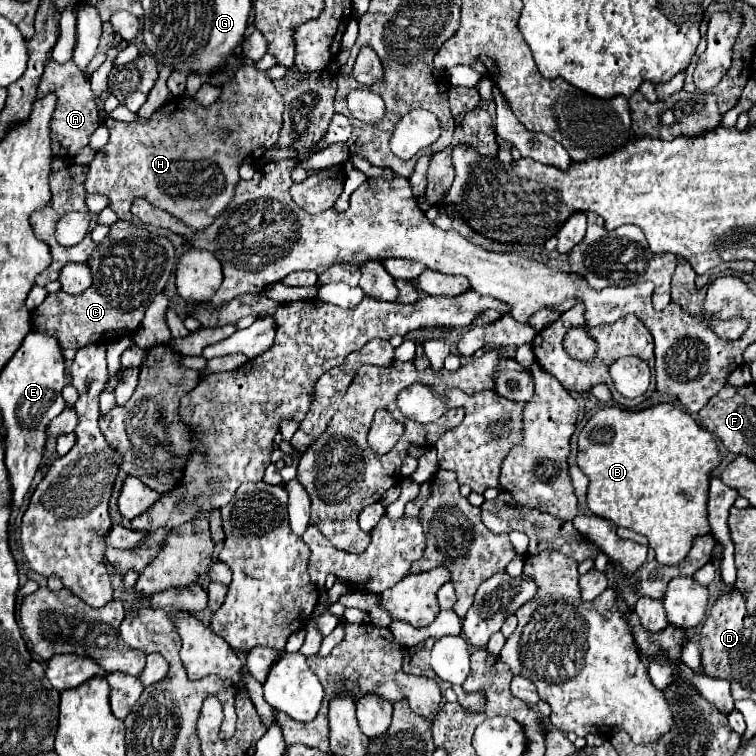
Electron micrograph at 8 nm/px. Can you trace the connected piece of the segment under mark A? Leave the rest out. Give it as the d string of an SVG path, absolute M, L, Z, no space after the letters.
M53 60L47 62L45 74L41 80L41 92L37 96L45 94L55 94L57 96L57 108L53 112L51 120L51 148L53 156L65 158L75 154L79 148L89 144L89 136L99 128L99 116L93 100L93 92L81 70L73 62L57 64Z

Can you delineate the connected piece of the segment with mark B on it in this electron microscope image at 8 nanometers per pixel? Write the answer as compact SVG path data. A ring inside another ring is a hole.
M657 404L641 412L629 412L617 406L599 410L579 434L577 464L589 478L589 508L597 516L609 518L615 526L625 526L647 536L659 564L681 562L695 538L711 534L707 520L707 492L711 472L721 464L721 454L715 436L703 430L697 420L681 408L673 404Z

